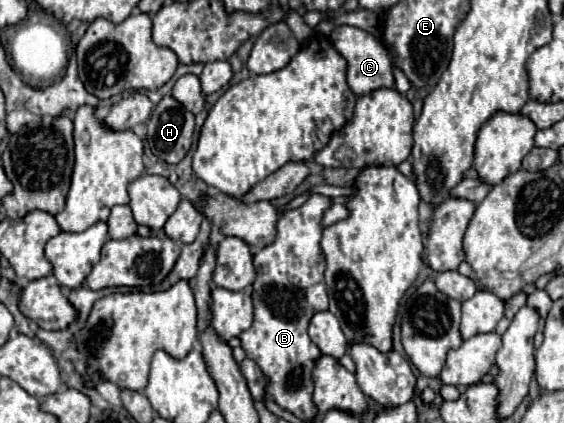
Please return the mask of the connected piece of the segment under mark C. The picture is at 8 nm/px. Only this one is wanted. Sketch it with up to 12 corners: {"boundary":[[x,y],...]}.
{"boundary":[[338,26],[332,46],[348,62],[356,96],[394,88],[388,50],[370,32]]}

